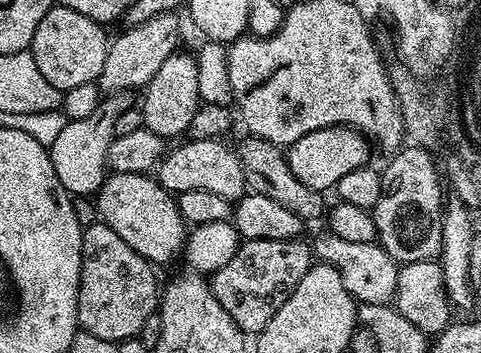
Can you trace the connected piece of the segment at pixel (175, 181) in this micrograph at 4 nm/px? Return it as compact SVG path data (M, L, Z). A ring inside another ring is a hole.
M220 139L185 140L176 150L165 152L158 166L158 180L163 189L173 195L182 191L211 191L222 195L222 199L233 203L244 198L249 192L247 179L244 178L243 163L237 150L231 149Z

